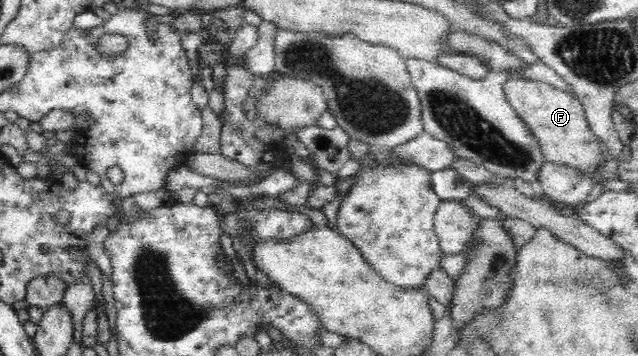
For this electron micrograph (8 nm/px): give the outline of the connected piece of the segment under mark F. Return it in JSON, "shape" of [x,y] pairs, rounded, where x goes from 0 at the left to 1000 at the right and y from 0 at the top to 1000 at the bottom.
{"shape":[[[799,216],[790,230],[788,250],[815,343],[840,385],[853,449],[889,461],[922,489],[931,489],[937,478],[950,433],[944,416],[937,416],[940,393],[922,354],[914,292],[906,275],[843,222],[835,228]]]}

